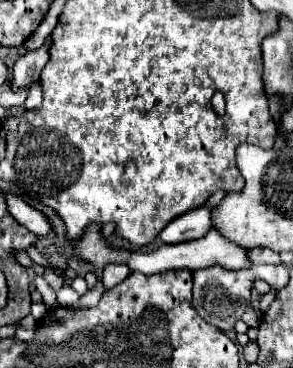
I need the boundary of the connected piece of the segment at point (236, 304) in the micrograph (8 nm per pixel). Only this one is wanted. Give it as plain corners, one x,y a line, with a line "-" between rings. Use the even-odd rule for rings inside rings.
207,267
207,269
197,269
193,271
193,305
197,309
197,313
209,321
211,325
219,327
221,331
229,331
233,329
233,325
241,319
241,315
247,309
249,303
249,295
251,295
251,287
253,287
253,279
261,277
259,269
273,269
273,267
253,267
247,271
227,271
223,267

